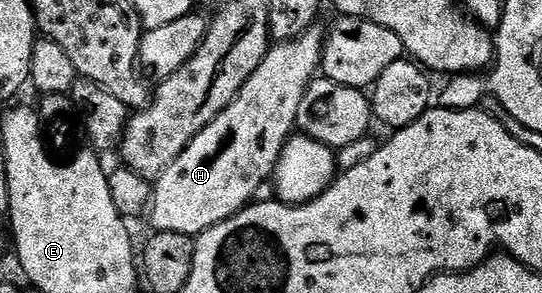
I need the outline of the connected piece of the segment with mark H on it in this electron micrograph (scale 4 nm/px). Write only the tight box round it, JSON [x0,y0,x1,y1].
[146,25,325,237]

